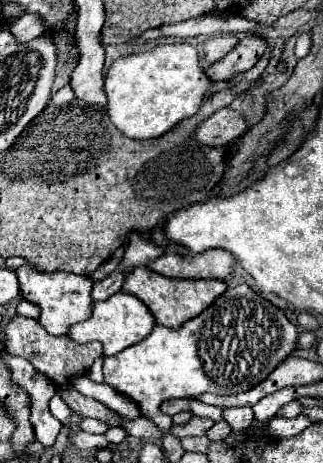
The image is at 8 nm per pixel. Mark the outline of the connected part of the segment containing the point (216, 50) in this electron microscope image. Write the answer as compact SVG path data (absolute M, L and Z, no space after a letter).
M217 36L217 38L211 38L211 40L207 40L203 44L203 52L205 52L205 58L209 62L217 62L227 52L231 52L235 46L237 46L237 38L235 36Z

